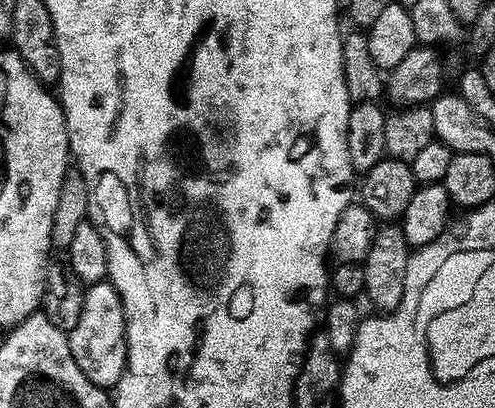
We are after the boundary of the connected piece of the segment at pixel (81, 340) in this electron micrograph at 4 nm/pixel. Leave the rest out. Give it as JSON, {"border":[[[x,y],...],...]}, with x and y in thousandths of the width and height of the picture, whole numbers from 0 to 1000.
{"border":[[[220,686],[186,691],[172,703],[170,755],[162,755],[162,784],[154,804],[137,814],[145,873],[162,892],[162,912],[208,951],[236,946],[255,907],[255,767],[242,725]]]}

